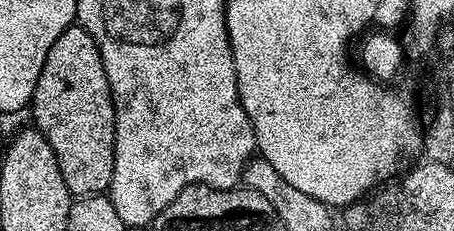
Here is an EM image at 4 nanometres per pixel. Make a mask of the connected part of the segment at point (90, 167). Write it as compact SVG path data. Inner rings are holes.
M80 24L66 28L51 44L35 84L32 110L32 125L51 144L70 195L105 194L115 168L115 108L99 48Z

